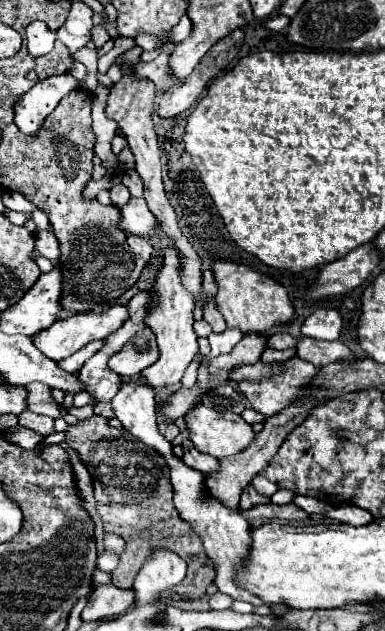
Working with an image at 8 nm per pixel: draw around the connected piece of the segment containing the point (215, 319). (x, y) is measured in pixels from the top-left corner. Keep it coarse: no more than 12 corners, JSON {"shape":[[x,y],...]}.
{"shape":[[209,299],[203,317],[213,327],[213,333],[227,329],[223,315]]}

